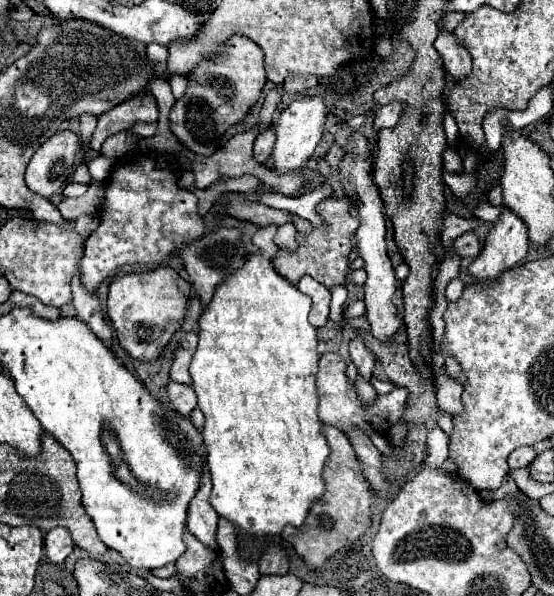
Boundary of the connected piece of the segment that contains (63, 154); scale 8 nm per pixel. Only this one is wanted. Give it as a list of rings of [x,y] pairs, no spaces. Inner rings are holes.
[[[58,131],[52,139],[48,139],[28,163],[28,189],[44,199],[52,199],[52,195],[64,187],[66,179],[72,175],[78,147],[80,139],[72,131]]]

